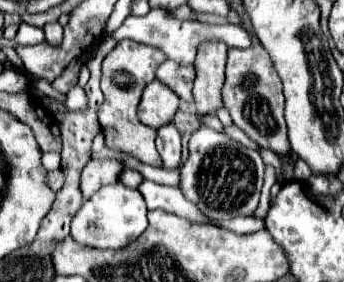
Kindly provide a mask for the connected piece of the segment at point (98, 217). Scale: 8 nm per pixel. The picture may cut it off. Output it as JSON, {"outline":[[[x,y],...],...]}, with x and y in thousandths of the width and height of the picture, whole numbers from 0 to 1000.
{"outline":[[[352,645],[299,660],[259,709],[241,716],[206,787],[206,844],[265,879],[363,879],[398,851],[427,809],[427,730],[404,674],[369,667]]]}

